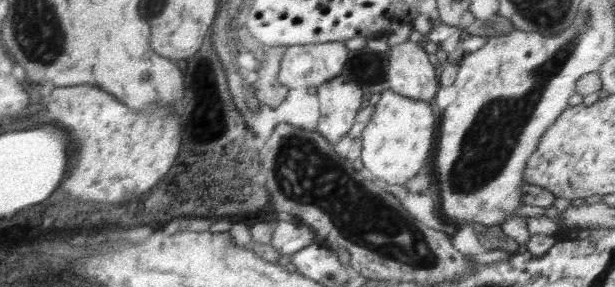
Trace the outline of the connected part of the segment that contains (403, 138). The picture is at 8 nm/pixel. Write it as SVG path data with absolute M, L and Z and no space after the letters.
M385 89L373 101L375 111L372 112L367 126L361 133L361 160L363 161L364 168L367 168L375 181L383 181L387 184L404 184L411 180L422 166L425 166L427 158L431 154L431 146L435 142L435 119L436 114L431 110L430 104L423 102L423 100L413 100L407 98L402 94L397 94L394 90Z

